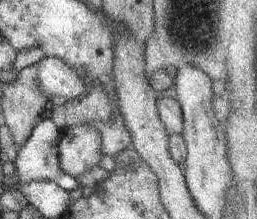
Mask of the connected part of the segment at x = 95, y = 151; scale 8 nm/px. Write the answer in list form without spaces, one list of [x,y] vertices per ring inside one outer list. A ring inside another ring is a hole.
[[[77,125],[60,130],[59,156],[60,168],[69,176],[76,177],[88,172],[90,168],[99,166],[100,134],[92,126]]]

